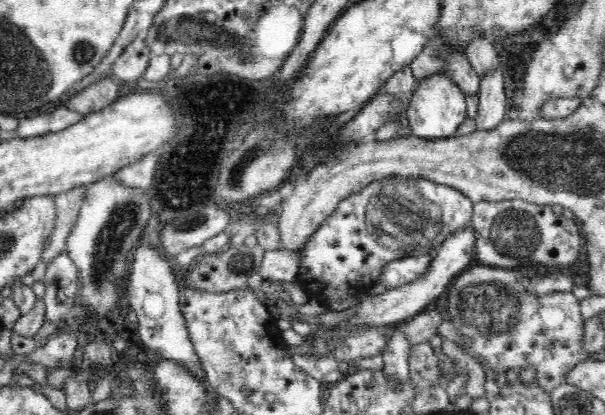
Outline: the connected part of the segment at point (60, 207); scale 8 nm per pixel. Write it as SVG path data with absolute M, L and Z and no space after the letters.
M77 186L54 196L56 219L54 230L42 253L42 261L51 263L63 249L66 249L67 237L77 221L81 204L86 198L86 186Z

